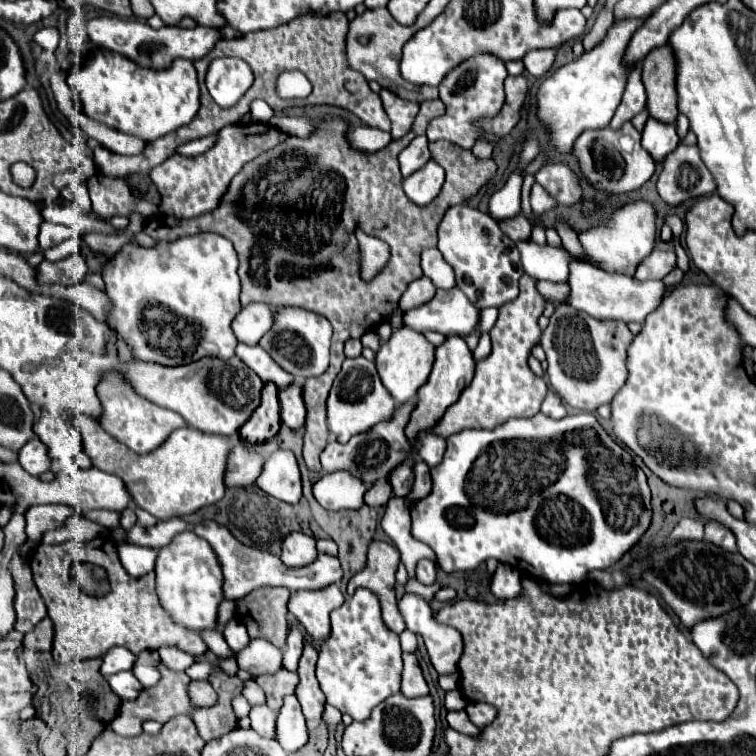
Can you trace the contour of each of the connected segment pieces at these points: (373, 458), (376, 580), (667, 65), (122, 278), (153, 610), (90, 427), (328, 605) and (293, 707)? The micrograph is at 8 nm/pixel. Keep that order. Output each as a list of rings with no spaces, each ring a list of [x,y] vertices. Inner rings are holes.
[[[412,403],[402,405],[402,409],[398,409],[394,413],[394,417],[386,423],[378,423],[374,429],[370,429],[368,433],[360,433],[356,437],[352,437],[348,441],[348,445],[340,445],[340,443],[328,443],[326,449],[320,455],[322,461],[322,471],[324,473],[336,473],[336,471],[348,471],[354,477],[358,477],[360,481],[364,481],[366,487],[372,487],[378,479],[386,479],[388,473],[404,459],[404,455],[408,453],[408,439],[404,435],[404,427],[408,423],[410,411],[414,409]]]
[[[372,541],[368,547],[366,567],[348,581],[348,595],[352,595],[360,587],[372,589],[372,593],[376,593],[380,601],[384,623],[388,625],[388,629],[394,629],[394,633],[400,635],[406,629],[406,625],[404,619],[400,617],[394,593],[398,563],[400,563],[400,553],[396,547],[384,541]]]
[[[668,45],[652,49],[646,59],[642,61],[642,81],[646,87],[646,109],[652,119],[674,123],[678,115],[676,107],[676,71],[674,71],[674,57]]]
[[[198,233],[194,237],[182,237],[176,241],[158,241],[154,247],[142,247],[142,245],[134,245],[128,243],[124,245],[118,253],[114,253],[110,259],[106,259],[106,263],[102,265],[102,279],[106,283],[106,295],[112,303],[112,307],[106,313],[108,325],[124,339],[124,343],[132,349],[136,359],[142,361],[152,361],[152,363],[160,363],[160,365],[184,365],[184,363],[192,363],[198,361],[202,357],[220,357],[220,359],[230,359],[236,351],[236,337],[230,329],[232,319],[240,313],[242,305],[240,305],[240,277],[238,277],[238,257],[236,251],[232,247],[232,243],[226,237],[220,237],[216,233]]]
[[[100,535],[94,539],[94,543],[42,543],[32,553],[30,569],[34,575],[34,585],[48,607],[48,617],[54,623],[52,657],[58,663],[104,657],[104,653],[112,647],[126,647],[134,655],[146,649],[156,651],[162,645],[176,645],[194,657],[206,653],[206,643],[198,633],[176,625],[172,617],[164,613],[164,607],[156,597],[154,573],[132,579],[120,565],[116,543],[110,537]],[[76,563],[84,563],[90,569],[102,569],[102,573],[88,571],[88,587],[86,583],[80,585],[72,573]]]
[[[76,415],[74,425],[82,433],[84,451],[92,459],[92,465],[96,469],[104,469],[106,473],[116,473],[124,481],[134,505],[158,519],[184,517],[202,507],[214,505],[224,497],[224,469],[232,447],[230,437],[206,435],[202,431],[182,427],[176,429],[168,441],[164,441],[164,445],[152,453],[138,455],[108,435],[94,419],[86,415]]]
[[[328,585],[318,591],[296,591],[290,595],[288,611],[300,623],[300,627],[316,641],[330,635],[330,613],[344,603],[344,597],[336,585]]]
[[[288,695],[284,699],[284,705],[282,705],[280,715],[278,715],[276,739],[286,753],[294,753],[294,751],[302,749],[308,741],[306,719],[302,715],[302,709],[300,709],[296,695]]]

